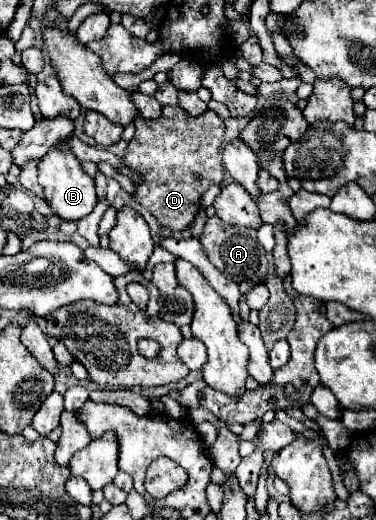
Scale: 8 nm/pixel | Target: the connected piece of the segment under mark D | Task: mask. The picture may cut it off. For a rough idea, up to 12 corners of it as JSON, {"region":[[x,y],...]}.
{"region":[[178,105],[138,117],[132,197],[186,229],[222,185],[224,121]]}

